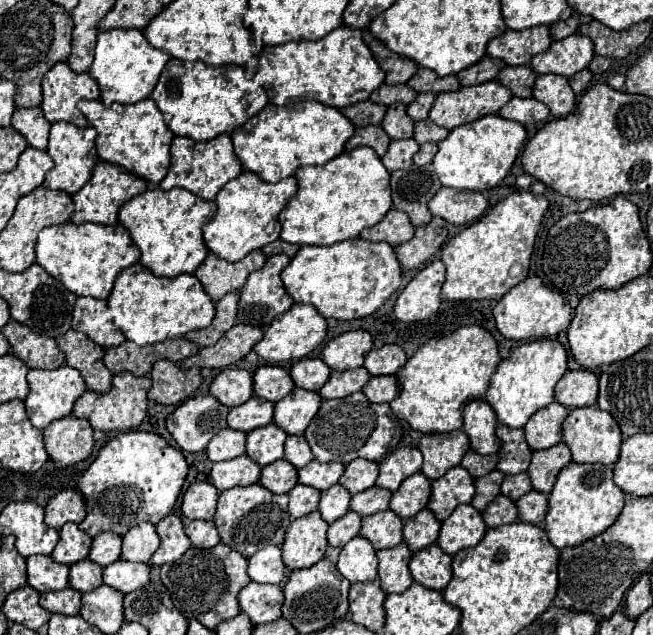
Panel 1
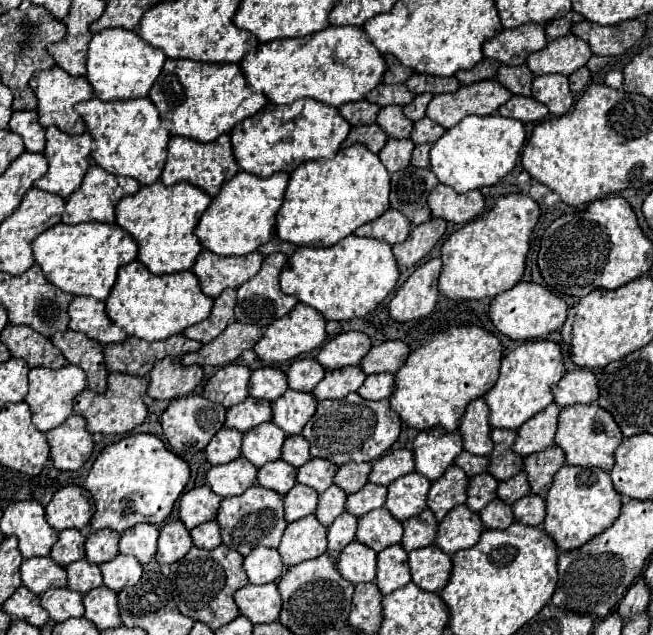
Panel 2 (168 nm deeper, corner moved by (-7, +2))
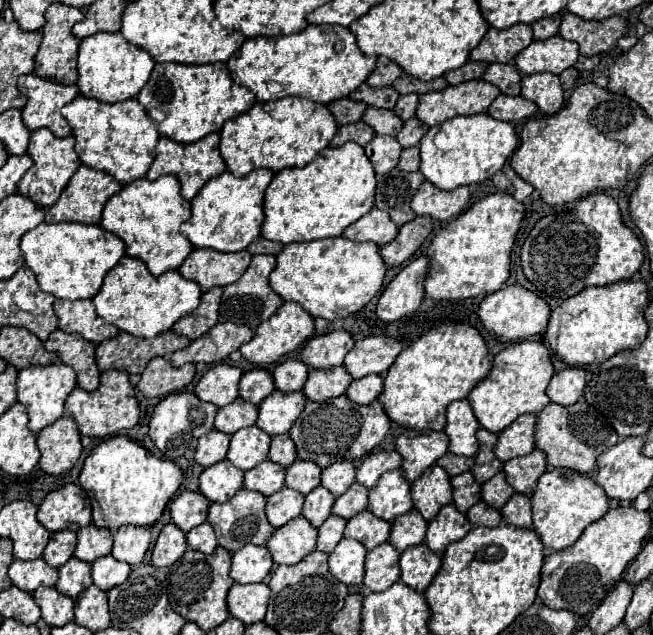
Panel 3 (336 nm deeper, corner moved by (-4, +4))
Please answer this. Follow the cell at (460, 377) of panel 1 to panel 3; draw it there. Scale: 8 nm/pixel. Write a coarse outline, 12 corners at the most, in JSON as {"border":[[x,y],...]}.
{"border":[[442,324],[400,352],[378,402],[412,430],[490,372],[468,324]]}

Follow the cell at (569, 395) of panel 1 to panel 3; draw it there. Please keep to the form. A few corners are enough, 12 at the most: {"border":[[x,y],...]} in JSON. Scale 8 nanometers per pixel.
{"border":[[582,368],[556,372],[546,388],[560,406],[578,402],[586,386]]}

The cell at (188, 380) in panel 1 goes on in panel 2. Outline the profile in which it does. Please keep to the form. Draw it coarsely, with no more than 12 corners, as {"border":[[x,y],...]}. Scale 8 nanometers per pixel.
{"border":[[163,358],[151,370],[147,394],[175,400],[191,394],[203,368]]}

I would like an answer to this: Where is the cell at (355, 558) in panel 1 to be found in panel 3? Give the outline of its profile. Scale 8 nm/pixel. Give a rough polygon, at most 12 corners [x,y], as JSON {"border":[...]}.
{"border":[[342,538],[328,558],[332,576],[362,584],[366,548]]}

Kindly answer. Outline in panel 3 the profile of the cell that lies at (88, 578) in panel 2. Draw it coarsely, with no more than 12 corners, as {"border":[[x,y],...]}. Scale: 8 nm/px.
{"border":[[70,558],[58,568],[56,590],[78,598],[92,584],[90,564]]}

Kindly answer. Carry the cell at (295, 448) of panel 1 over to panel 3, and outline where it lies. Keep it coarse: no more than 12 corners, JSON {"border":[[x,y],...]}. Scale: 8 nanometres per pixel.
{"border":[[288,434],[272,438],[268,460],[288,468],[296,446]]}

